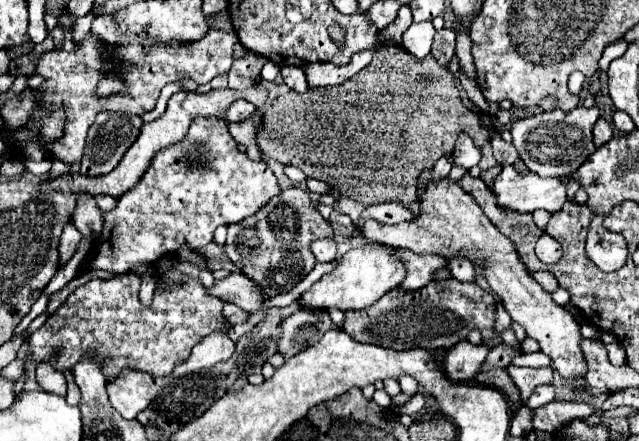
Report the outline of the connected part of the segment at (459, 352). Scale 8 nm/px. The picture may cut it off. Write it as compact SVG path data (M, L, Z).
M460 342L448 350L446 358L442 360L444 372L450 380L456 382L470 382L482 370L482 364L488 356L488 346L472 346L470 342Z

